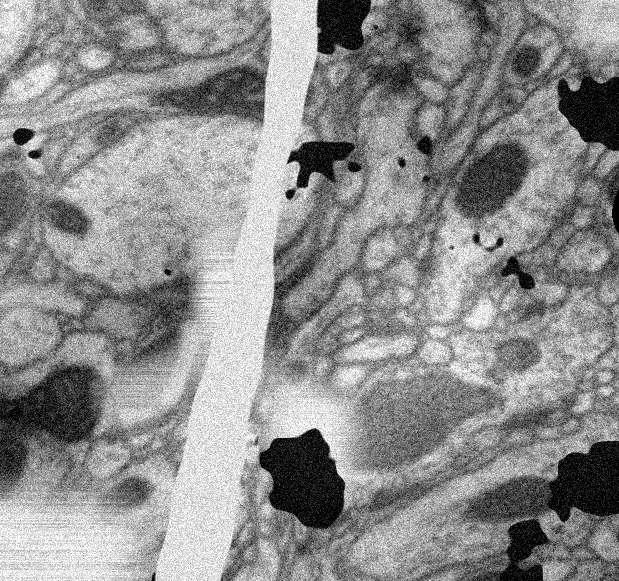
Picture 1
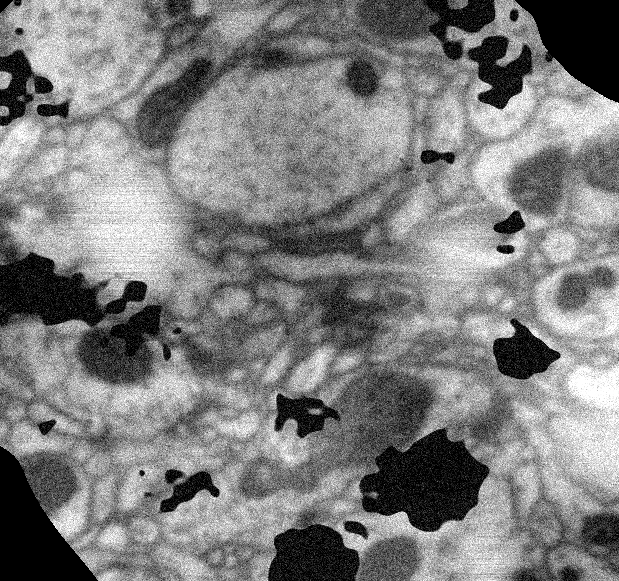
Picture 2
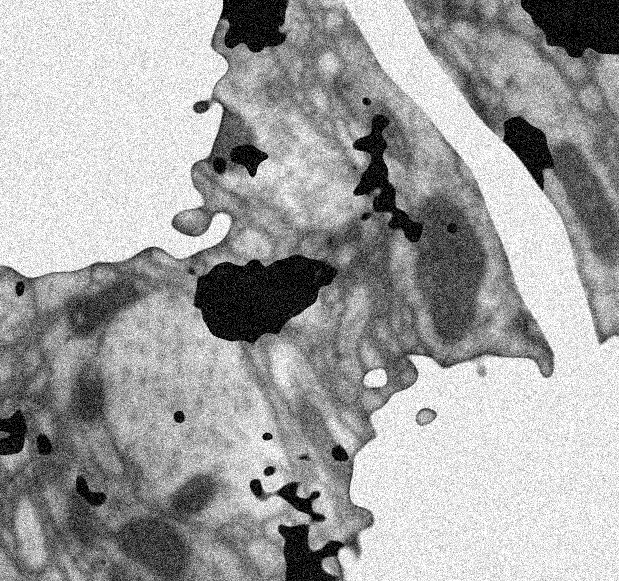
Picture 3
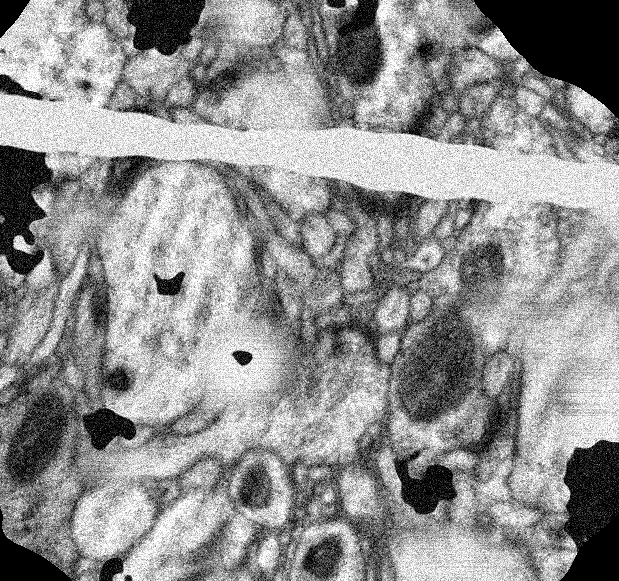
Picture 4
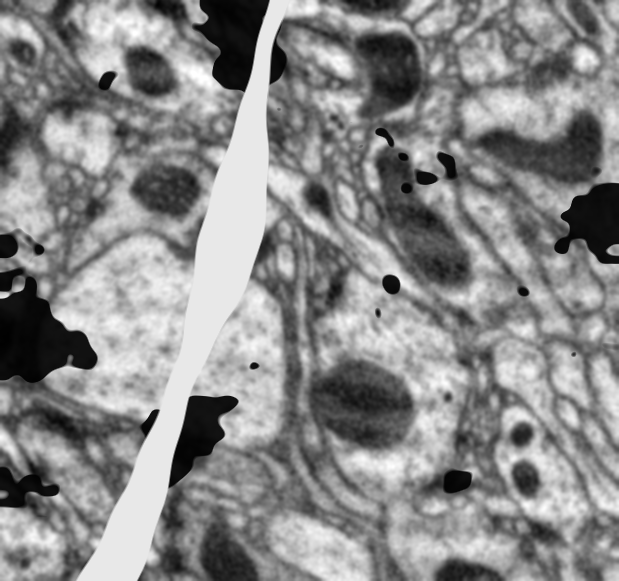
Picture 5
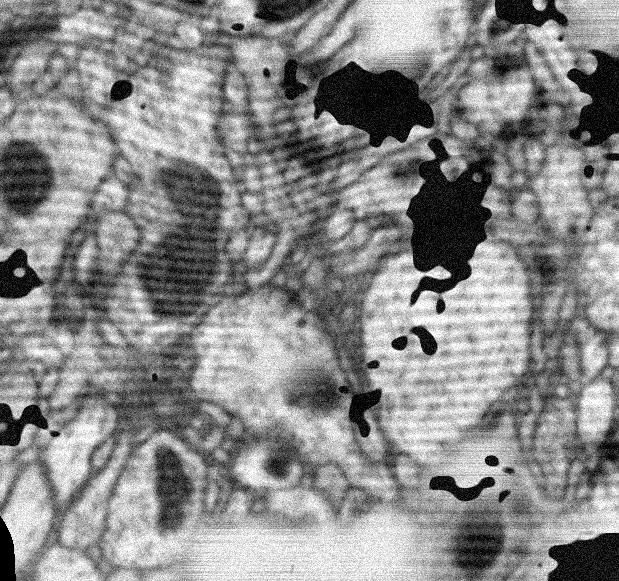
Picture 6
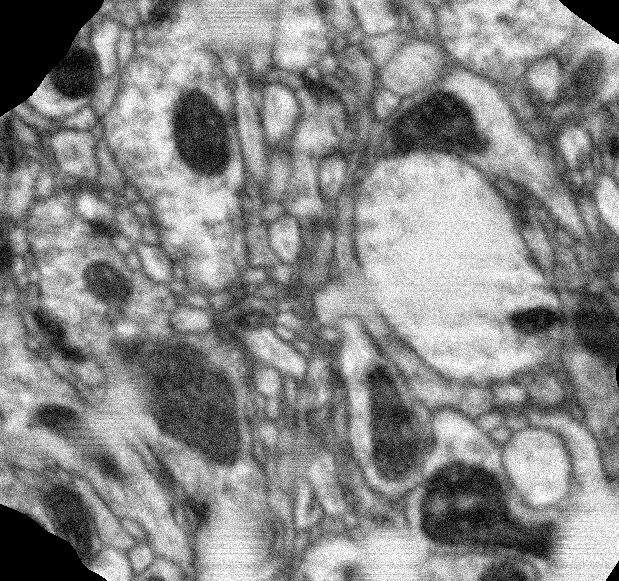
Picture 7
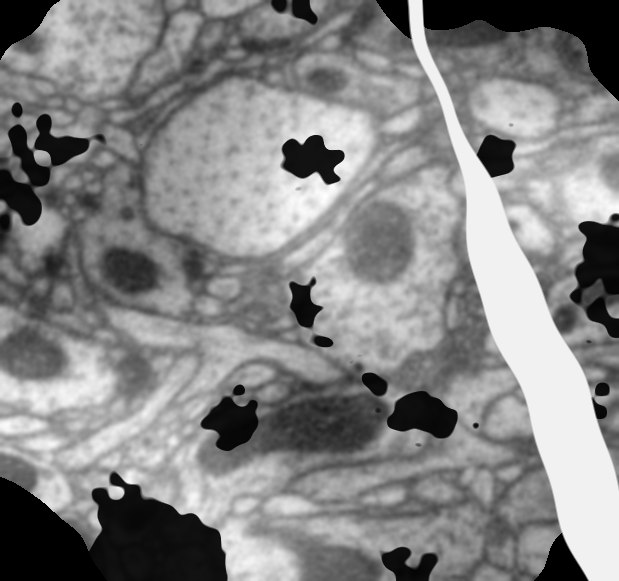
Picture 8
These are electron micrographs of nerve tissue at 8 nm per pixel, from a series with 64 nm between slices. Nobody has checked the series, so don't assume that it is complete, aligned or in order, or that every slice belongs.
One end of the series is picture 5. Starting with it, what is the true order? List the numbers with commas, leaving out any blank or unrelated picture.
5, 8, 6, 4, 2, 1, 7, 3

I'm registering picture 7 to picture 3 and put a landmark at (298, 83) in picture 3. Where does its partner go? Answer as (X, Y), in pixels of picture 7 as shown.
(117, 190)

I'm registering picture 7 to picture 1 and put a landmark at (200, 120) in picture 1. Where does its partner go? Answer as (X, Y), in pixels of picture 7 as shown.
(461, 162)

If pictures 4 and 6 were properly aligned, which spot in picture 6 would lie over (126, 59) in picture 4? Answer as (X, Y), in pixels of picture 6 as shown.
(589, 211)

